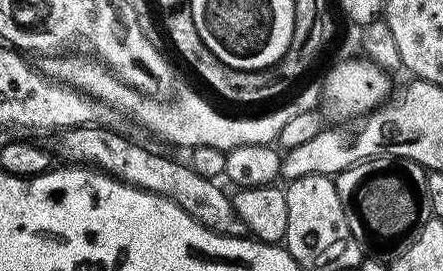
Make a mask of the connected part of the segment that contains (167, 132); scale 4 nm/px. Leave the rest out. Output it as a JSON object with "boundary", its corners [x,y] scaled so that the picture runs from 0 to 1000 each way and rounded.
{"boundary":[[[124,203],[113,214],[115,225],[106,240],[104,266],[117,288],[131,292],[226,373],[235,391],[251,395],[262,387],[269,402],[296,402],[296,417],[325,461],[332,476],[343,476],[354,502],[368,520],[379,520],[386,535],[422,535],[420,542],[438,542],[445,535],[470,535],[472,542],[490,542],[492,550],[524,550],[526,542],[544,542],[546,535],[607,535],[628,524],[637,472],[643,469],[657,439],[668,435],[682,413],[702,406],[718,391],[727,362],[727,325],[713,310],[693,325],[668,373],[657,373],[650,387],[639,387],[632,402],[621,402],[614,417],[594,417],[587,432],[510,432],[503,417],[492,417],[472,376],[458,358],[447,358],[440,343],[422,343],[406,373],[377,373],[386,365],[361,365],[359,358],[332,358],[316,365],[302,328],[287,325],[280,299],[271,299],[257,269],[244,262],[230,236],[217,232],[212,221],[199,218],[194,207],[169,210],[178,203]]]}

